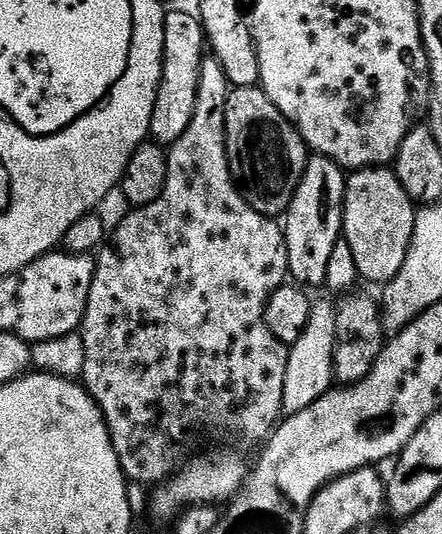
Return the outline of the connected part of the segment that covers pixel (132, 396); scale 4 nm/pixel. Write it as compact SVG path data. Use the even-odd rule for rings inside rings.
M205 56L200 62L194 115L182 136L167 150L168 174L162 195L158 195L154 203L133 208L132 214L113 233L111 230L110 240L99 250L100 257L95 258L96 274L90 287L84 323L78 333L84 343L82 384L104 413L108 434L125 477L129 482L139 483L144 487L159 486L173 476L193 456L192 448L196 441L203 439L204 429L208 429L209 435L216 441L263 442L275 430L282 417L283 380L286 379L289 350L278 339L274 339L266 327L264 308L268 305L272 292L285 284L289 276L288 252L284 246L283 228L273 218L264 217L250 208L244 196L236 190L236 184L232 182L232 173L228 170L228 148L224 146L224 112L229 92L230 86L222 65L215 57Z

